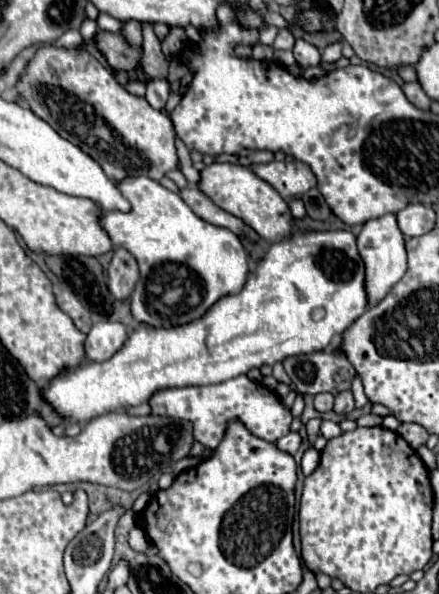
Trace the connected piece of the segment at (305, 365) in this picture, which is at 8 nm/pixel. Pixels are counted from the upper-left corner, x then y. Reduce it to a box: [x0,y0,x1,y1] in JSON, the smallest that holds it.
[282,349,356,395]

